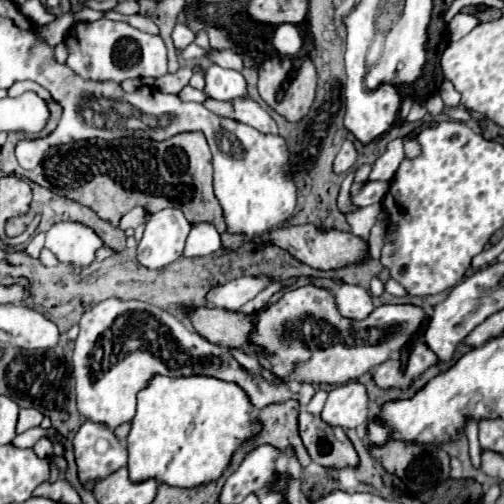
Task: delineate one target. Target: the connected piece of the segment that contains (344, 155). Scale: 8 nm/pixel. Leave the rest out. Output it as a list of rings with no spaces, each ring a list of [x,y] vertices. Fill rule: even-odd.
[[[345,140],[345,144],[341,146],[339,154],[335,156],[335,164],[333,164],[333,172],[335,174],[343,174],[347,172],[357,160],[357,152],[355,152],[355,146],[351,140]]]

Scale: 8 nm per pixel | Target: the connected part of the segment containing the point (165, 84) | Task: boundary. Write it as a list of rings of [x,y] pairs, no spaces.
[[[179,68],[175,74],[165,74],[165,76],[157,78],[157,80],[155,80],[155,86],[157,86],[161,92],[177,94],[177,92],[181,92],[183,86],[189,84],[189,78],[191,78],[191,68]]]

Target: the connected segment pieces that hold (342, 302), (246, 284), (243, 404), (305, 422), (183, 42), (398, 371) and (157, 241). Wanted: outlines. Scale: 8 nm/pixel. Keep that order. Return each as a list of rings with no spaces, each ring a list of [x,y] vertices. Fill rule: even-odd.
[[[341,284],[339,292],[335,294],[335,300],[339,312],[345,318],[353,318],[353,320],[367,318],[375,308],[371,294],[365,288],[353,284]]]
[[[243,276],[243,278],[209,288],[205,298],[207,298],[209,306],[217,306],[217,308],[225,308],[225,310],[239,310],[245,302],[255,298],[255,294],[261,292],[267,284],[271,284],[269,278]]]
[[[155,376],[149,388],[141,390],[137,396],[137,414],[131,422],[131,432],[127,438],[129,448],[129,476],[133,482],[147,478],[161,480],[169,486],[199,488],[203,484],[215,482],[231,464],[233,454],[261,432],[261,422],[251,418],[251,400],[247,392],[225,380],[209,376],[189,376],[189,378],[165,378]]]
[[[305,408],[299,410],[299,436],[311,454],[315,464],[325,468],[345,468],[359,462],[357,452],[339,426],[329,426],[317,414],[309,414]]]
[[[177,24],[177,26],[173,28],[171,38],[173,38],[175,48],[187,48],[187,46],[193,42],[195,34],[193,34],[193,30],[191,30],[189,26],[185,26],[185,24]]]
[[[387,360],[385,364],[379,364],[373,370],[373,378],[375,378],[375,384],[379,388],[389,388],[389,386],[405,388],[409,384],[409,380],[405,380],[403,366],[399,360]]]
[[[165,208],[151,214],[145,234],[137,246],[137,260],[145,268],[165,268],[181,258],[191,224],[177,208]]]

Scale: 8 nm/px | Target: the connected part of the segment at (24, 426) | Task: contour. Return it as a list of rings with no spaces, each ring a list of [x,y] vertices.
[[[23,408],[23,410],[19,412],[19,420],[17,420],[17,434],[23,434],[23,432],[27,432],[29,428],[39,426],[41,420],[43,420],[41,412],[37,412],[37,410],[33,410],[33,408]]]

